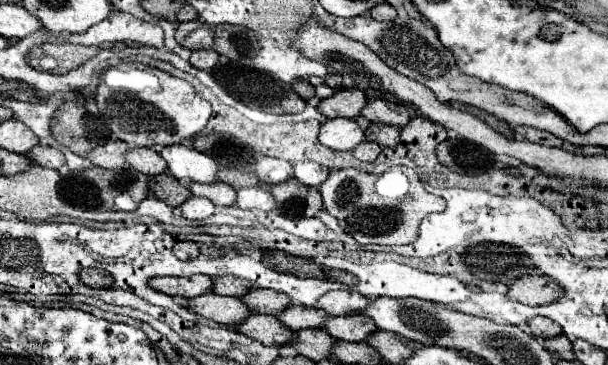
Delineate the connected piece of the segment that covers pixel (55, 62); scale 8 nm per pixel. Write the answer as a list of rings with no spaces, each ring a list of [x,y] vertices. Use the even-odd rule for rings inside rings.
[[[46,43],[40,47],[34,47],[30,51],[30,65],[38,71],[46,73],[68,73],[80,65],[84,65],[88,59],[92,59],[100,47],[84,47],[84,45],[54,45]]]

